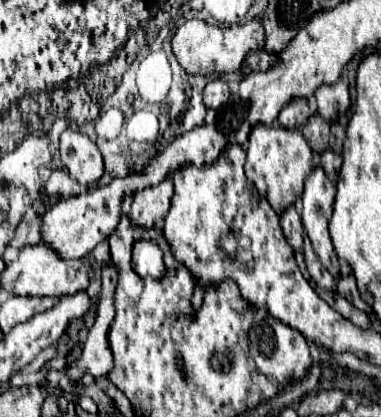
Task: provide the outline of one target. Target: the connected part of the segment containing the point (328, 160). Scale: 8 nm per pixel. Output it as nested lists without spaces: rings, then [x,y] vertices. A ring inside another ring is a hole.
[[[327,149],[327,151],[321,155],[321,167],[323,167],[325,175],[329,177],[329,181],[331,181],[331,183],[337,183],[339,169],[341,169],[341,157],[335,155],[331,149]]]

